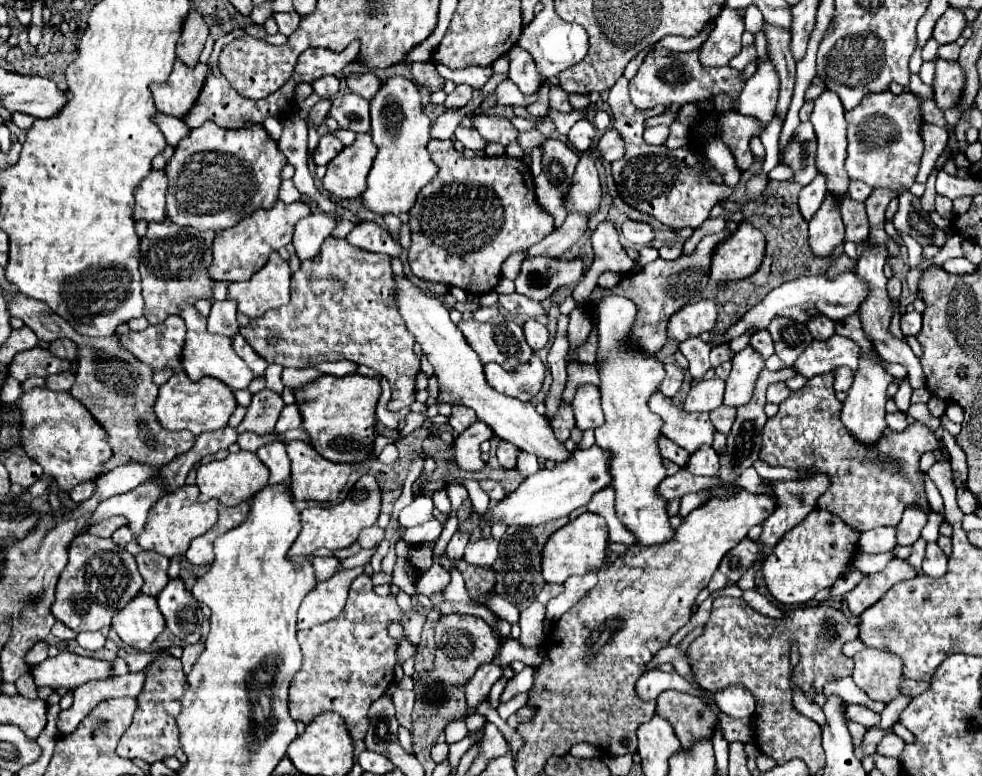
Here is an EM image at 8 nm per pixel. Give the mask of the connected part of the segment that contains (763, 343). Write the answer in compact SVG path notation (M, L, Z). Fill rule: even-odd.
M768 330L752 334L752 338L750 338L750 346L752 346L752 348L756 348L764 358L768 358L770 354L774 354L772 336L770 336L770 332L768 332Z

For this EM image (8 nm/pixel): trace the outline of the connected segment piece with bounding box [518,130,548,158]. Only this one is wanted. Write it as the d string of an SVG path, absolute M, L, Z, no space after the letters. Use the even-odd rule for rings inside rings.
M530 130L526 132L520 132L520 136L518 136L518 142L520 142L520 146L522 146L522 152L524 152L524 158L528 158L530 156L530 151L536 146L540 145L544 140L548 137L543 135L538 130Z

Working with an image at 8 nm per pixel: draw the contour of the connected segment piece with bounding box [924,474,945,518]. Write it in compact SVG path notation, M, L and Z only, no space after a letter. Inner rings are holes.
M927 474L924 475L924 487L925 487L925 494L928 500L929 506L931 510L935 512L940 512L942 517L945 518L945 511L942 497L935 486L935 484L931 481Z

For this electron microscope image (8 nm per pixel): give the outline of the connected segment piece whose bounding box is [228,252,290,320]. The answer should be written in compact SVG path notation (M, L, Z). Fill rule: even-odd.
M278 252L270 256L266 266L252 274L250 280L232 282L228 298L238 302L238 312L250 320L260 318L266 310L280 308L290 300L290 268Z

